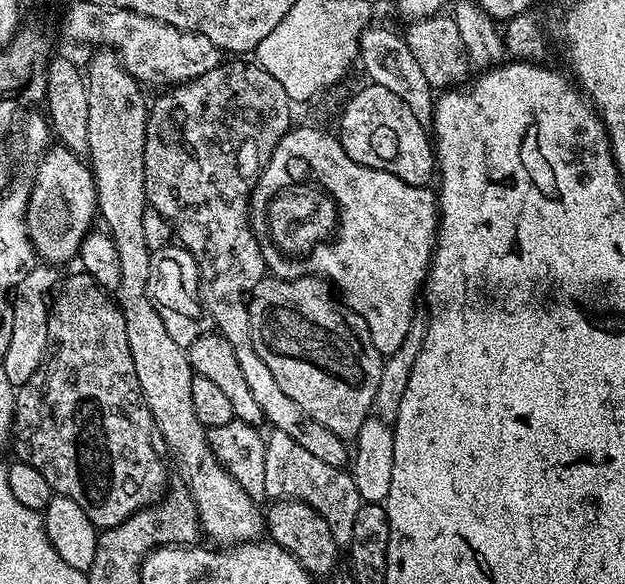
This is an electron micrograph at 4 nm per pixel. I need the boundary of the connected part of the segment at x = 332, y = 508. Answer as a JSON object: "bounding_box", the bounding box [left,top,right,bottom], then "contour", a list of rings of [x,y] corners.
{"bounding_box":[264,429,364,547],"contour":[[[271,429],[265,435],[266,451],[264,452],[264,488],[266,489],[266,498],[270,500],[281,500],[283,498],[298,498],[301,502],[307,502],[308,505],[324,520],[328,522],[328,528],[332,528],[332,536],[337,540],[339,547],[349,547],[352,540],[352,527],[356,525],[356,512],[364,505],[360,492],[356,492],[356,484],[352,476],[343,467],[333,466],[332,464],[323,464],[318,457],[312,456],[288,432],[280,432]]]}

